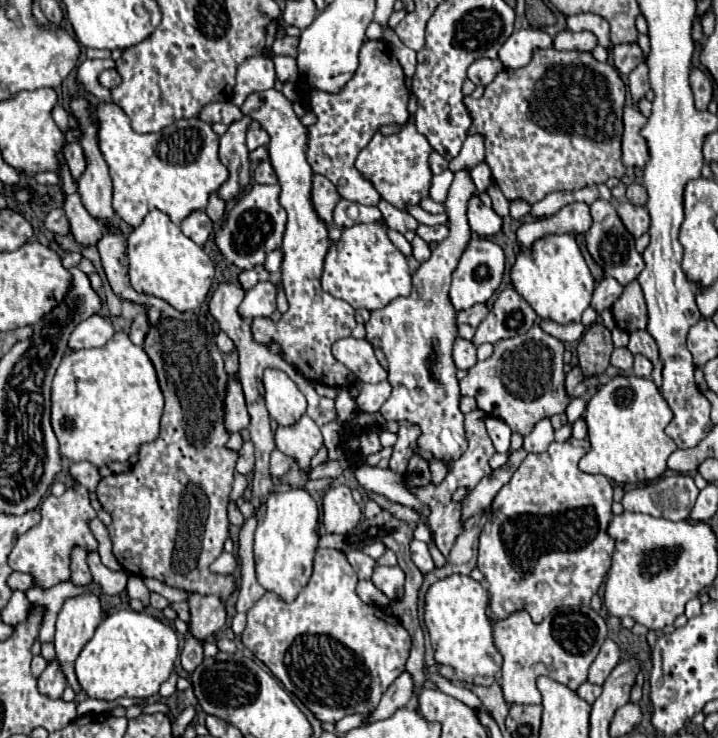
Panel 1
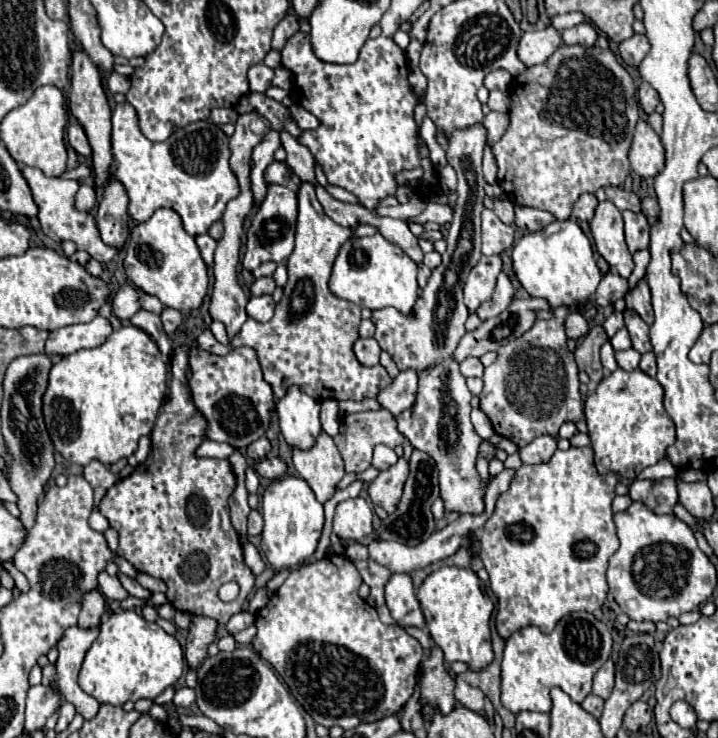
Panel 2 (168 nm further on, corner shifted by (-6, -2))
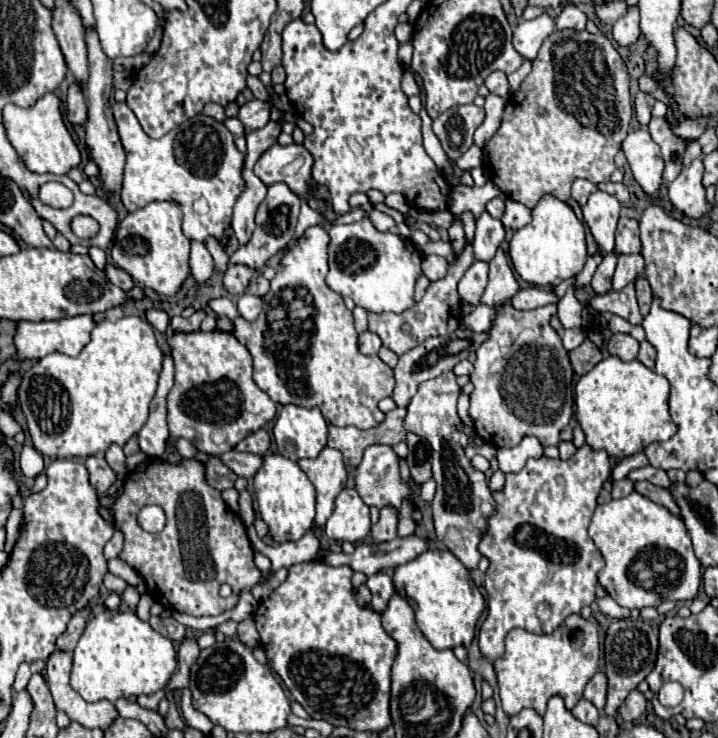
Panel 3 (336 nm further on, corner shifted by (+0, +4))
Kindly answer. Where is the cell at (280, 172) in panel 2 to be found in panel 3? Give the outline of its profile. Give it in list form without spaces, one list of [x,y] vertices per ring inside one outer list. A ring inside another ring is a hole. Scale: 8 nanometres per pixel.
[[[297,143],[269,147],[253,167],[253,173],[269,187],[273,183],[285,183],[297,197],[311,199],[311,153]]]

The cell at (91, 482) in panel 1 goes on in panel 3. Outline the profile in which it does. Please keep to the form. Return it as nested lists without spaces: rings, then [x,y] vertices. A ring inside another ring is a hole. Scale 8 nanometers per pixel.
[[[97,453],[97,455],[87,457],[85,467],[87,467],[89,475],[91,475],[91,483],[97,487],[99,497],[101,497],[101,495],[109,489],[109,485],[115,481],[115,473],[113,473],[113,469],[107,465],[103,453]]]

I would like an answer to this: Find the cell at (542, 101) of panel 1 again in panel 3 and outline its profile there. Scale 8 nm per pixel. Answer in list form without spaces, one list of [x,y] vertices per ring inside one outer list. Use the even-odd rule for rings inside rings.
[[[573,29],[555,31],[541,45],[533,59],[533,69],[521,83],[519,91],[507,101],[501,127],[483,147],[483,171],[507,195],[507,199],[527,207],[533,207],[545,193],[567,201],[571,183],[577,177],[589,179],[591,183],[609,181],[611,173],[617,169],[613,157],[621,149],[629,131],[631,115],[633,101],[629,95],[627,65],[611,41],[603,33],[591,35],[589,31]]]

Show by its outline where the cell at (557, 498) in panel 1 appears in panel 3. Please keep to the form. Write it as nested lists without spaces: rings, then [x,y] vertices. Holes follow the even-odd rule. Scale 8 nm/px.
[[[589,445],[577,449],[577,453],[567,459],[529,459],[519,473],[509,473],[505,489],[493,493],[497,511],[487,519],[489,527],[479,543],[481,555],[485,555],[491,565],[485,573],[487,591],[487,619],[479,629],[479,651],[491,663],[503,655],[505,635],[521,627],[533,633],[555,631],[569,615],[579,613],[581,607],[597,600],[600,611],[612,619],[627,619],[631,611],[619,606],[610,596],[597,598],[597,573],[605,565],[601,551],[595,547],[593,539],[587,535],[593,511],[597,507],[597,495],[601,485],[611,475],[611,463],[607,451],[595,451]]]

